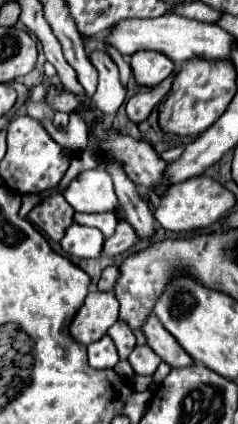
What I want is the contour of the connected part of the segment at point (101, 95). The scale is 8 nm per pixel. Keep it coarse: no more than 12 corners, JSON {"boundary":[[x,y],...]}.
{"boundary":[[104,52],[90,60],[100,74],[92,102],[114,116],[126,100],[118,66]]}

